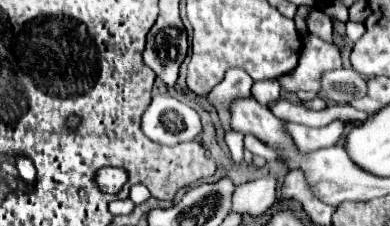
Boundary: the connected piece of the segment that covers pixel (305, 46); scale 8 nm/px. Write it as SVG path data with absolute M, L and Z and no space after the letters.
M308 34L303 39L298 65L293 74L280 77L279 83L288 92L297 93L302 90L317 93L323 73L340 69L341 66L341 51L337 45Z

